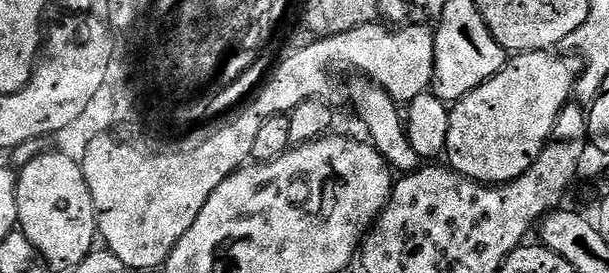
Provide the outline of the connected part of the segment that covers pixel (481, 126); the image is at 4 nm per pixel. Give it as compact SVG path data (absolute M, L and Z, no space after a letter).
M523 51L514 54L506 62L503 70L495 73L495 77L491 77L486 83L452 104L445 146L447 163L452 170L479 183L500 185L510 183L512 179L517 179L523 173L527 173L527 169L531 169L539 153L543 153L545 143L555 129L559 113L574 98L577 79L581 76L583 64L580 58L564 59L557 54L561 53Z

